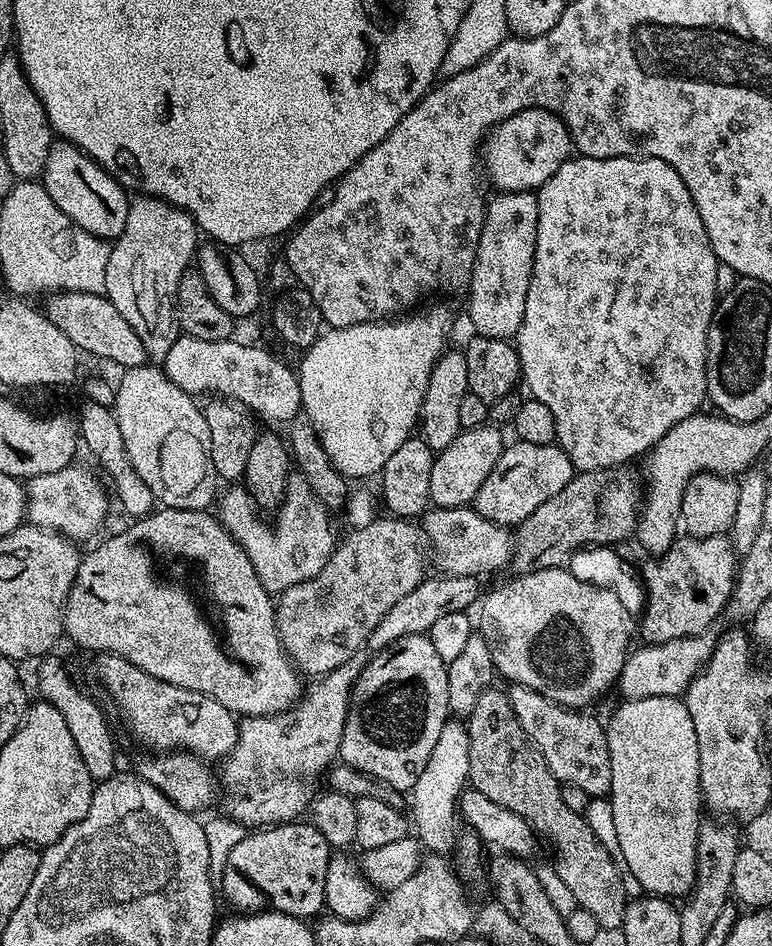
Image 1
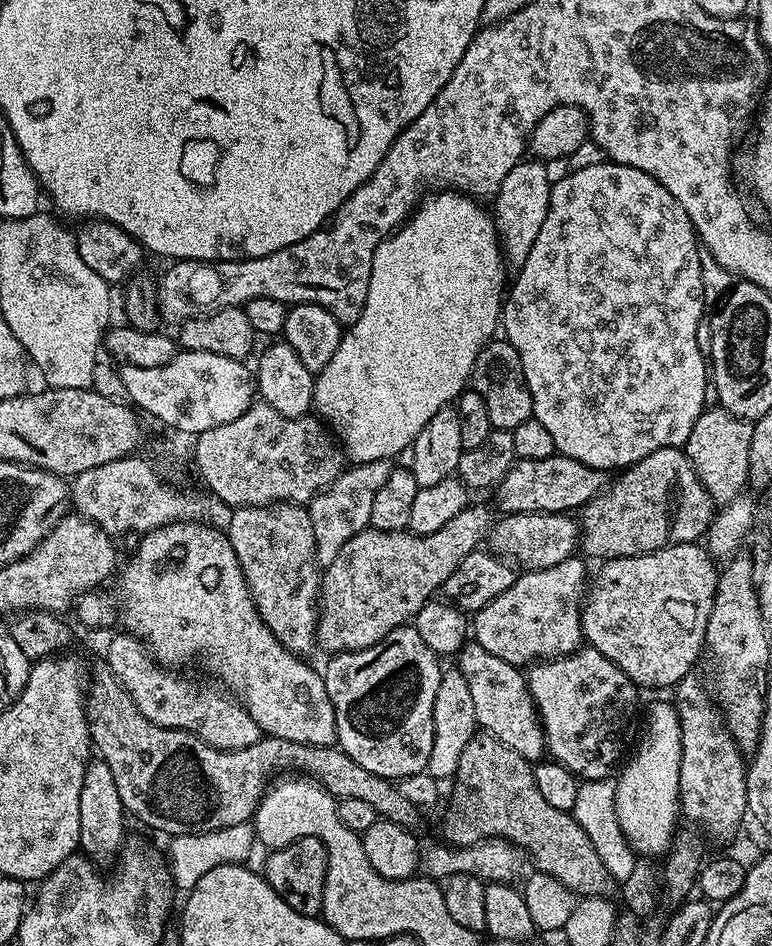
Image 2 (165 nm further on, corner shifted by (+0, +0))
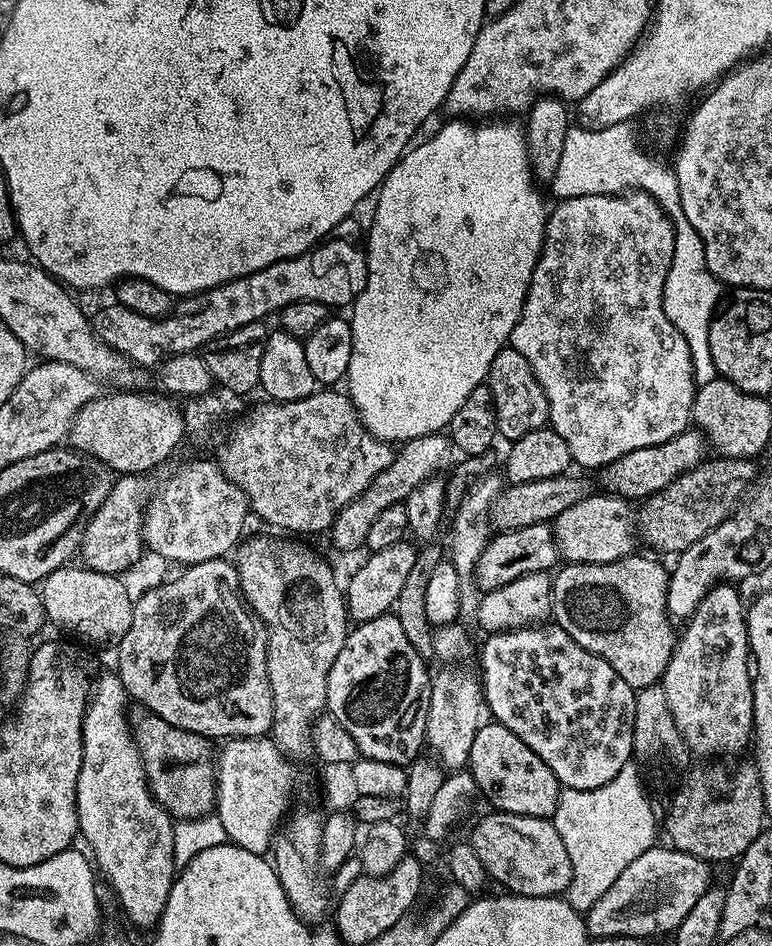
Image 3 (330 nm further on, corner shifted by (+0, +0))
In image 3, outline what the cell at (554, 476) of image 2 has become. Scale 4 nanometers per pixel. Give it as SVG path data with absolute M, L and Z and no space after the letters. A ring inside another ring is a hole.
M689 426L682 434L662 442L658 446L630 450L630 454L622 454L622 458L611 460L599 469L600 484L610 496L622 496L629 502L643 502L649 496L658 494L677 480L683 472L694 470L704 463L709 455L710 445L703 432ZM708 452L708 453L707 453ZM637 500L637 501L636 501Z

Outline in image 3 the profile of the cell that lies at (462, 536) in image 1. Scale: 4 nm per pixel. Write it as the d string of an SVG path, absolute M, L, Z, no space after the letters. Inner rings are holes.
M593 494L570 506L570 510L562 510L554 521L557 553L569 564L609 564L625 560L637 551L636 540L638 544L638 516L632 508L622 496Z

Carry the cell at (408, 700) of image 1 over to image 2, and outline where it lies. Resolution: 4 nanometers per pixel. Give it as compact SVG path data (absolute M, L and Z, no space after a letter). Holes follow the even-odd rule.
M416 627L395 628L390 630L390 634L386 634L386 638L379 640L374 646L363 648L357 652L342 652L333 655L329 660L332 661L329 662L328 669L323 669L322 675L326 686L326 694L334 706L336 744L340 749L346 754L350 754L350 758L354 758L354 762L358 762L358 766L362 766L365 770L370 770L370 774L378 774L382 778L393 782L398 782L405 776L425 771L430 762L430 750L434 750L434 694L438 694L438 682L442 675L442 667L440 668L441 661L436 653L430 650L430 646L426 646L426 642L422 642Z

